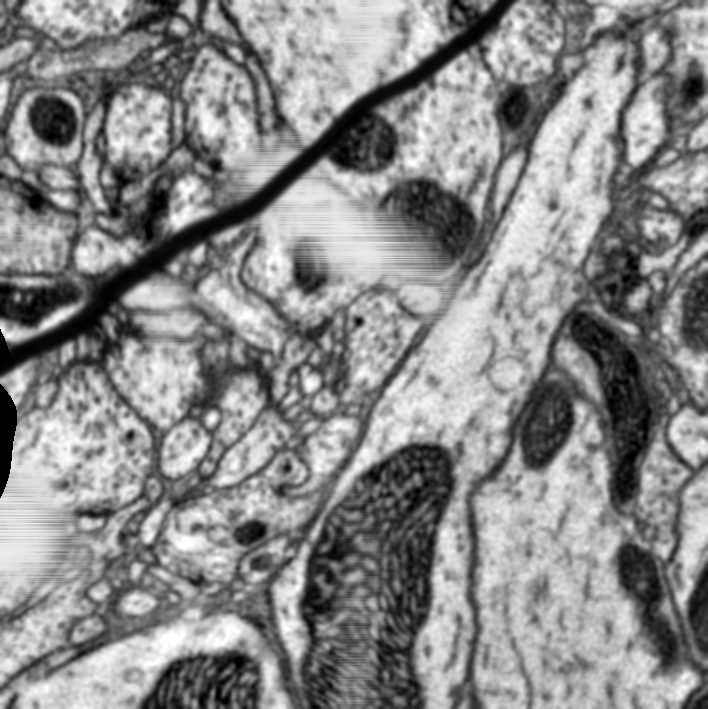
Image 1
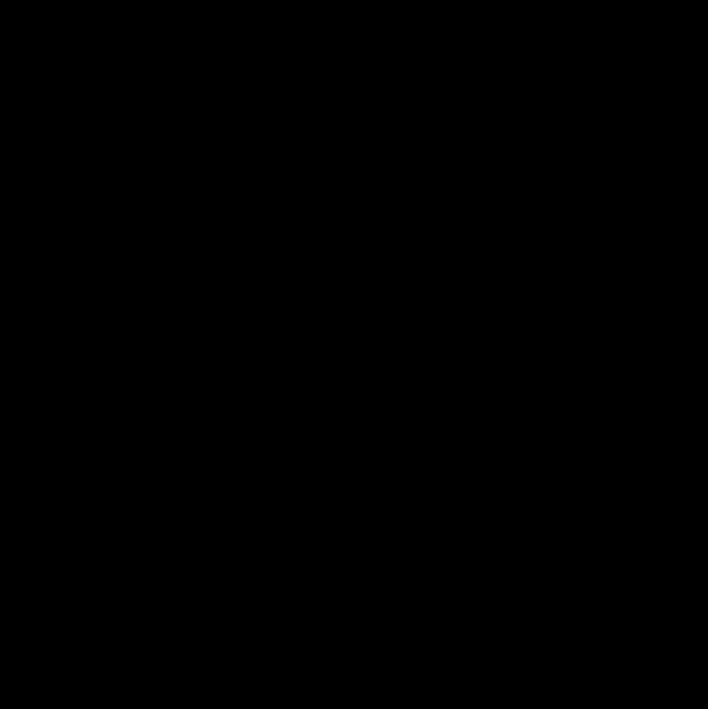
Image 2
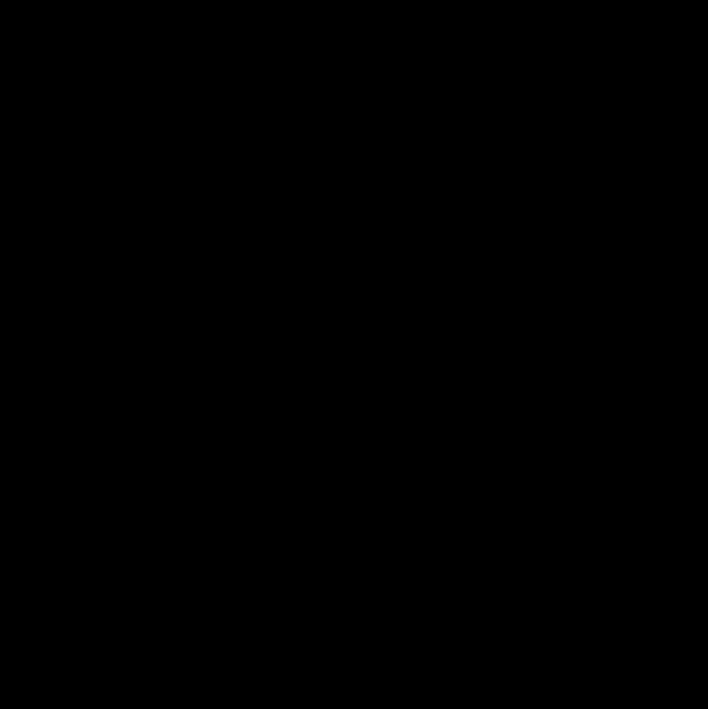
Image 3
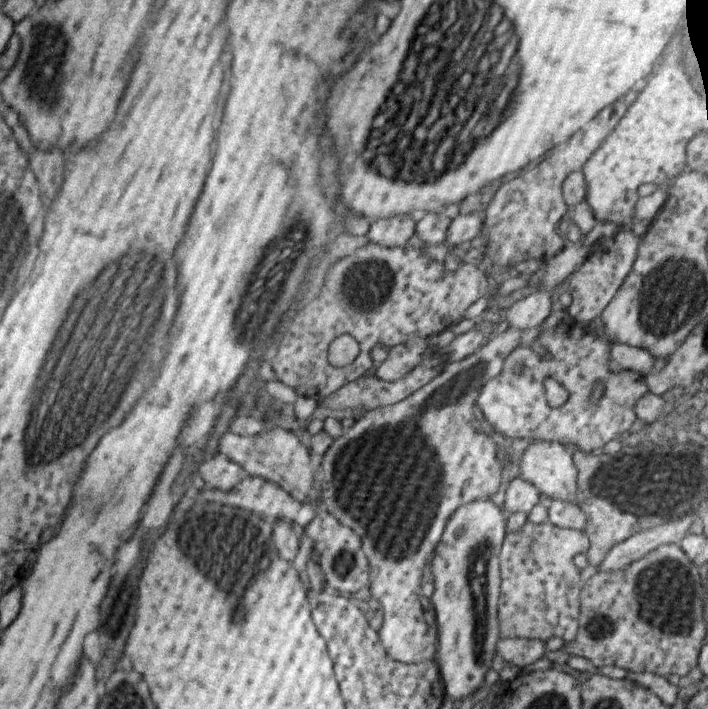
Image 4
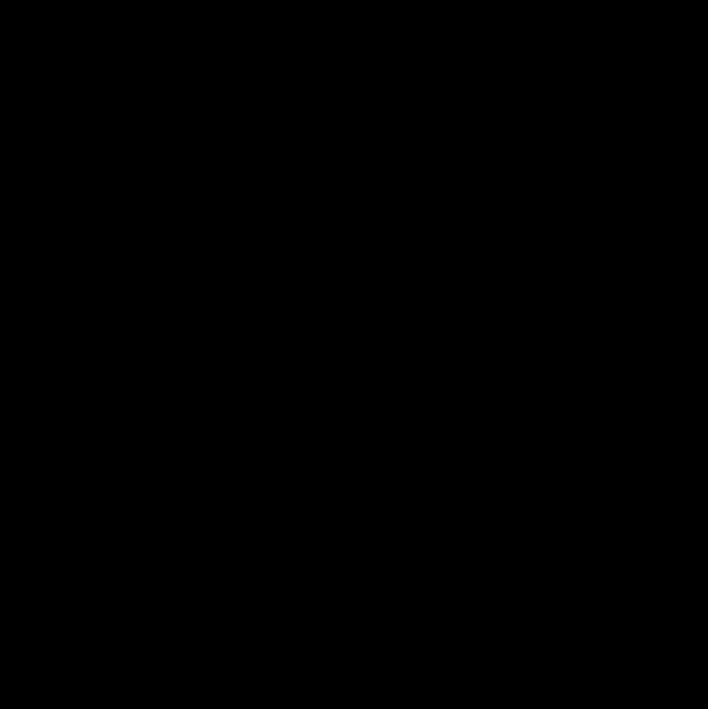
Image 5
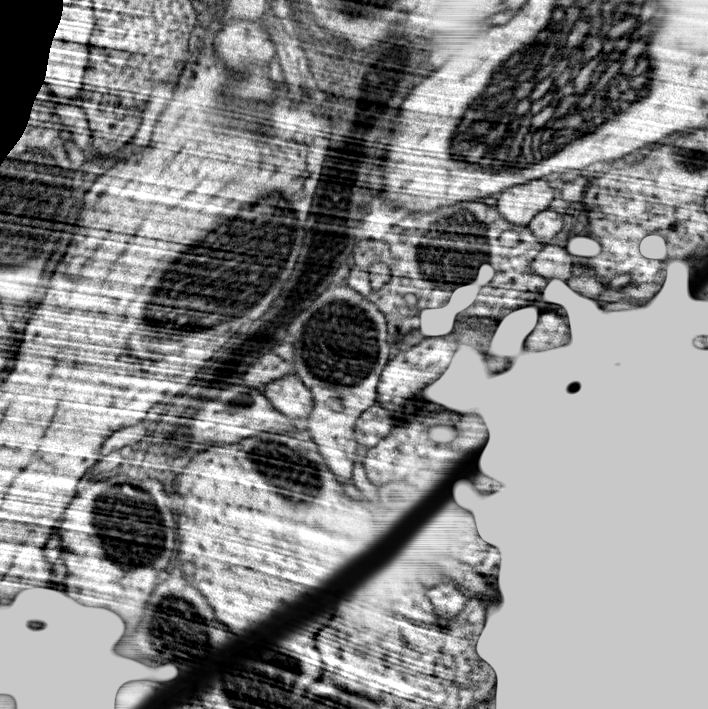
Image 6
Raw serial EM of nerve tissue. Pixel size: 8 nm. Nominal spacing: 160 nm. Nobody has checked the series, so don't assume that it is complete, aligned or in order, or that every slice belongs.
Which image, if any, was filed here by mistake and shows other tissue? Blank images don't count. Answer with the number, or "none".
none

